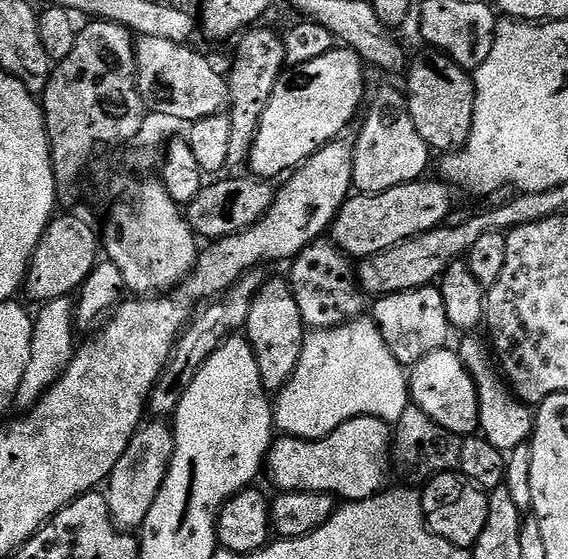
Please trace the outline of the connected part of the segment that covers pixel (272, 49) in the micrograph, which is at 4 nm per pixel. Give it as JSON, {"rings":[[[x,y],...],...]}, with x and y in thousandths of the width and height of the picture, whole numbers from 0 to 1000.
{"rings":[[[445,48],[437,55],[426,57],[423,61],[421,72],[424,75],[417,81],[417,89],[410,95],[410,118],[405,123],[400,123],[400,143],[403,148],[403,186],[400,190],[400,200],[403,211],[407,213],[407,258],[403,258],[403,265],[400,268],[400,297],[414,299],[414,295],[430,297],[433,293],[438,272],[445,268],[445,258],[449,256],[449,249],[452,247],[452,236],[456,234],[456,220],[463,213],[463,199],[470,199],[470,184],[477,177],[477,170],[484,163],[484,148],[491,143],[496,131],[502,129],[505,118],[502,114],[502,100],[498,98],[498,64],[493,57],[486,59],[481,52],[452,52],[460,48]]]}

